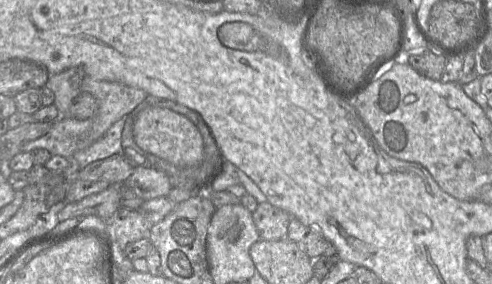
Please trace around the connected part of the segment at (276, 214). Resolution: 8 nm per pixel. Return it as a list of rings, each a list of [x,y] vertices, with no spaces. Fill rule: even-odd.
[[[266,201],[258,203],[252,217],[260,239],[275,241],[287,238],[288,226],[292,217],[286,211]]]

